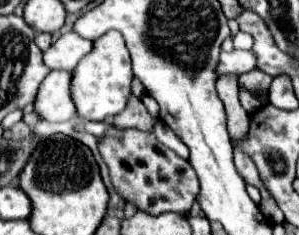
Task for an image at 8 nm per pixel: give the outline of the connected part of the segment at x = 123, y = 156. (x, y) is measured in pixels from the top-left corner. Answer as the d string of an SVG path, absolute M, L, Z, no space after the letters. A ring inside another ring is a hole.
M109 126L105 136L99 138L99 152L109 168L111 184L115 192L129 204L135 204L137 210L143 210L151 216L163 214L163 212L179 212L185 214L197 192L197 174L193 172L191 164L183 158L179 158L173 150L165 148L153 132L141 132L133 128L117 128Z

